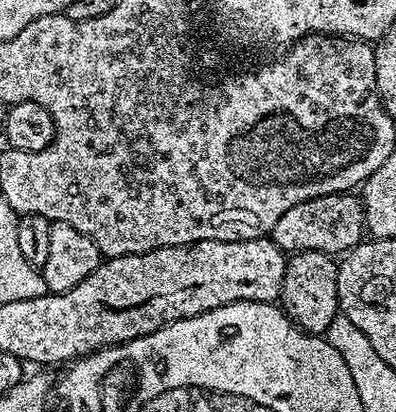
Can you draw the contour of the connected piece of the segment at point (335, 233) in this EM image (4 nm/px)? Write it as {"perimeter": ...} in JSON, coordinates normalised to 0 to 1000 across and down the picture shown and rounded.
{"perimeter":[[[854,466],[846,476],[806,476],[753,500],[732,500],[702,539],[692,539],[682,580],[722,617],[803,607],[831,617],[866,617],[922,580],[919,498],[899,471]]]}

